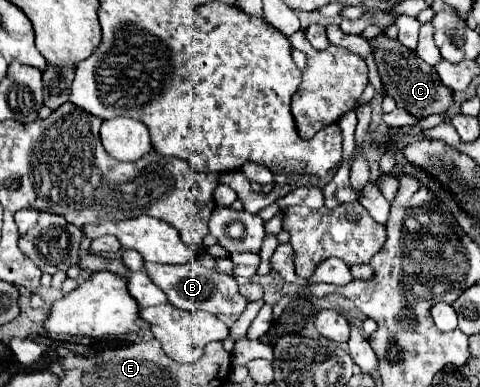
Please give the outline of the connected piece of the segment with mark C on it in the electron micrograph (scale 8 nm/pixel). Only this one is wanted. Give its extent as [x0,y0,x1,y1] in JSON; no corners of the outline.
[369,34,453,118]

